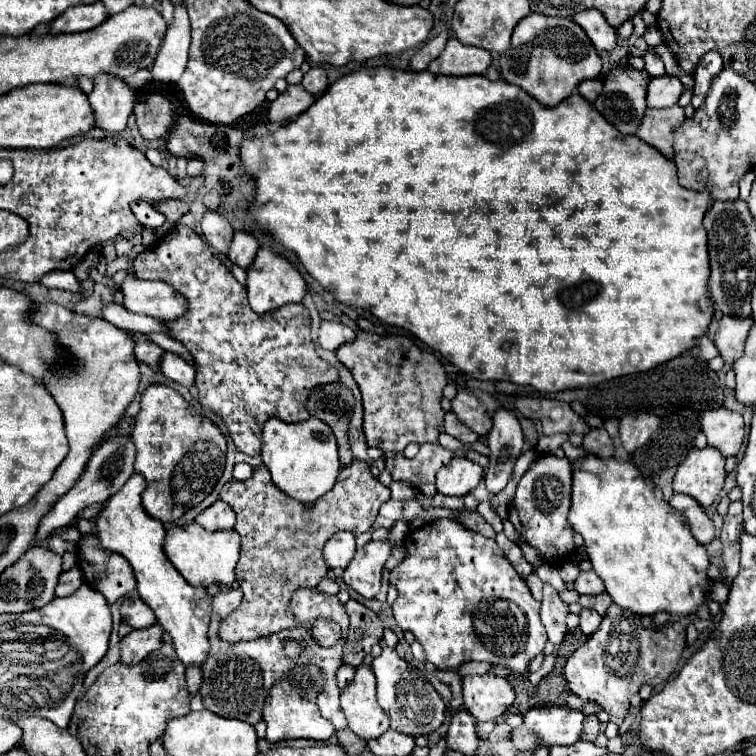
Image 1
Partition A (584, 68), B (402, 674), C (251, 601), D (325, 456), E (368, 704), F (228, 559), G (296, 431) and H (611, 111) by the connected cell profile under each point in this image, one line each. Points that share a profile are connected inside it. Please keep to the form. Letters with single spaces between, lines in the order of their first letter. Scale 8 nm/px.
A
B
C
D G
E
F
H

